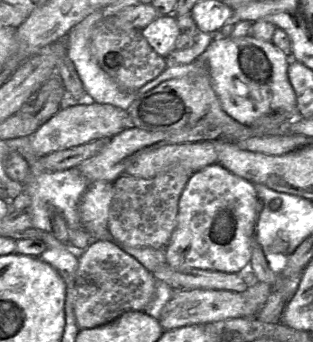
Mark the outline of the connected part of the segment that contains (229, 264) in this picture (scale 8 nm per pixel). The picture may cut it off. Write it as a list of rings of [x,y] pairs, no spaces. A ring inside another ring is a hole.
[[[220,164],[200,169],[180,195],[176,226],[164,248],[166,263],[174,269],[244,273],[249,267],[259,213],[260,201],[253,183]]]

